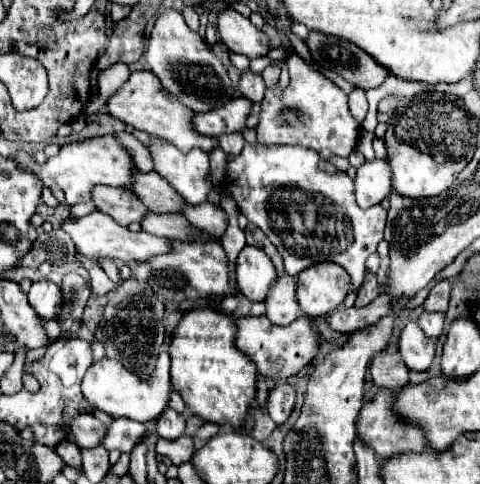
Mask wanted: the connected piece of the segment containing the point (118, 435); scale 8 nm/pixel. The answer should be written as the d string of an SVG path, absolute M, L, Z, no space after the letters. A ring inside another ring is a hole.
M118 417L108 425L108 431L102 439L102 445L106 449L118 449L122 453L130 453L134 443L148 433L146 423L138 423L126 417Z

